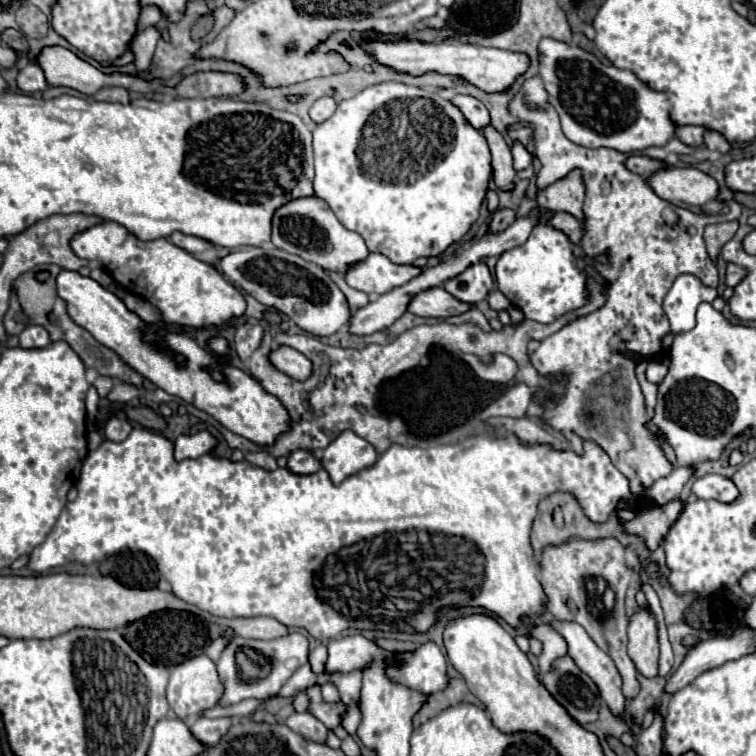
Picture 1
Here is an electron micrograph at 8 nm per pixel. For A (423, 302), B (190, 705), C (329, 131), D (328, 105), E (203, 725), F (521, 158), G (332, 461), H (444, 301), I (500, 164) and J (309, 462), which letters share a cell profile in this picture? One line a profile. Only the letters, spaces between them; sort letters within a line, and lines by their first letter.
A H
B
C
D
E
F
G
I
J

